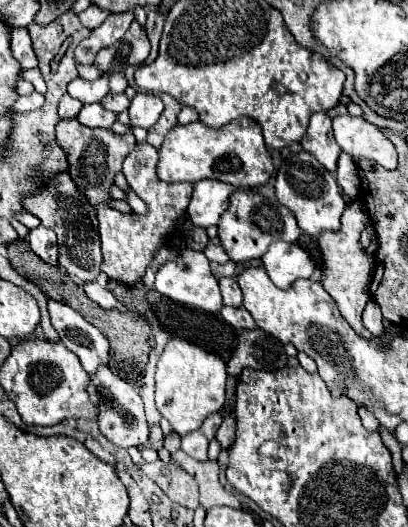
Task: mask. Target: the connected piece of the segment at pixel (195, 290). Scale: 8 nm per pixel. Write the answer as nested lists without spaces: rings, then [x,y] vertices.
[[[189,247],[175,261],[169,261],[169,263],[159,267],[157,279],[155,279],[155,289],[161,295],[175,301],[175,303],[199,307],[199,309],[203,309],[207,313],[219,313],[221,307],[223,307],[219,285],[217,285],[217,279],[213,277],[213,273],[209,269],[207,257],[201,251],[195,251],[195,249],[189,249]]]

